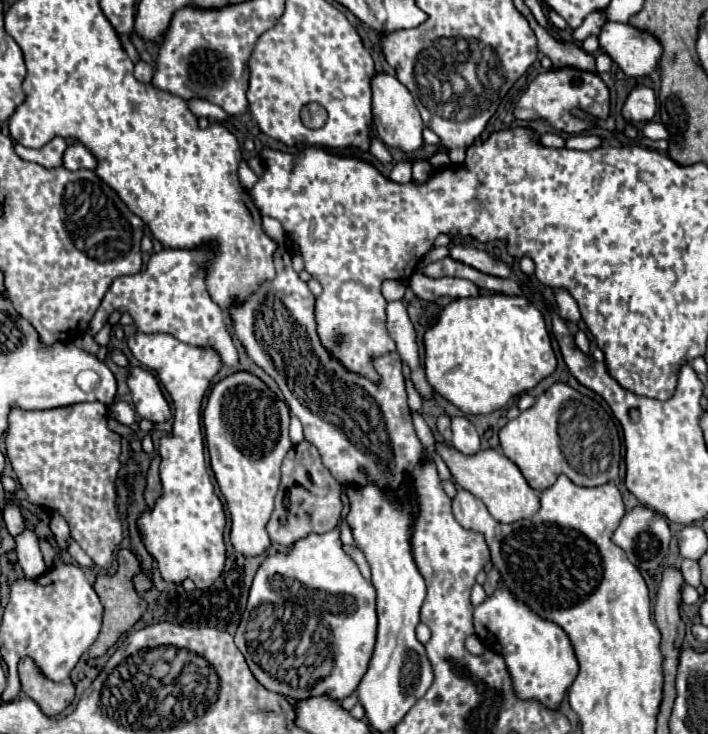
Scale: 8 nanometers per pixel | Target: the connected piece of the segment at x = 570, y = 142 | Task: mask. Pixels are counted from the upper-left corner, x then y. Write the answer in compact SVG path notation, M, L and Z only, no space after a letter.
M573 135L567 139L565 147L579 149L579 151L591 151L599 145L601 145L601 137L597 137L597 135Z

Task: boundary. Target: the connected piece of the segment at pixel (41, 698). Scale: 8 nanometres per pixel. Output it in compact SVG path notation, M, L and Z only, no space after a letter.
M29 657L19 661L19 681L21 693L33 699L41 707L41 711L49 717L63 713L75 697L75 685L71 681L65 683L49 681Z

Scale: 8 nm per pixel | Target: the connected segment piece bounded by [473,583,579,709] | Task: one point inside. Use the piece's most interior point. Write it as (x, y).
(539, 656)

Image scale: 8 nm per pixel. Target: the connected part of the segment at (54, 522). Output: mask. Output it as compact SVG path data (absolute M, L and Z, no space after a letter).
M49 513L49 525L51 525L51 531L57 539L57 545L61 549L65 549L65 541L69 537L69 525L67 525L65 517L61 513Z

